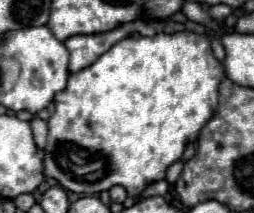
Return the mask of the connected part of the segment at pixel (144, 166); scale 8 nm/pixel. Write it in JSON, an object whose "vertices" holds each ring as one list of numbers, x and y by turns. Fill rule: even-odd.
{"vertices":[[180,32,180,34,158,34,154,38,124,38,120,42,116,42,116,46,112,46,108,52,104,52,92,66,70,74,68,78,68,86,66,90,62,90,60,94,56,94,56,110,48,120,48,144,44,148,44,174,58,180,62,188,68,188,70,192,76,194,100,194,104,190,110,190,112,186,120,184,128,190,130,196,138,196,144,186,148,186,150,182,162,180,166,174,166,168,170,164,174,164,176,160,182,158,184,146,192,140,198,138,200,128,204,126,204,122,208,118,212,118,214,110,216,110,216,98,218,98,218,84,220,78,224,78,224,68,222,64,214,58,210,42,204,36,198,36,194,32]]}

